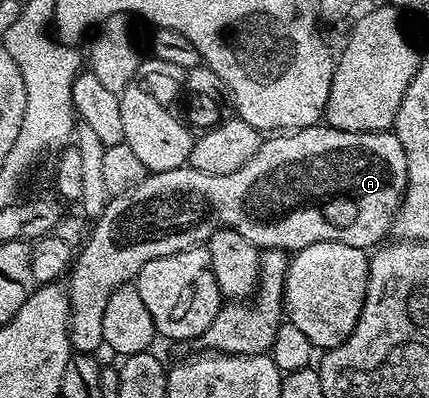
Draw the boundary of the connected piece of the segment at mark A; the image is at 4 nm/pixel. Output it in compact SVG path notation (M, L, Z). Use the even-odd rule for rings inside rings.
M318 123L298 129L296 131L285 131L280 135L273 135L270 139L262 140L259 151L239 171L231 171L231 175L207 175L203 171L192 167L182 167L163 171L162 173L149 173L135 191L127 191L118 197L110 197L105 209L100 217L92 222L87 236L76 254L75 260L67 274L67 292L69 294L69 344L76 352L92 353L98 352L97 348L103 345L103 311L107 308L107 299L119 287L130 284L136 278L137 272L151 259L159 259L163 255L175 255L184 249L201 247L208 242L211 234L217 229L234 229L243 235L251 244L256 245L258 250L284 249L286 251L296 251L303 247L311 247L311 243L347 243L347 247L359 247L366 251L380 246L386 240L385 236L390 236L393 228L393 221L397 217L397 208L401 206L402 199L405 198L405 188L409 180L407 179L407 155L403 151L403 143L399 143L396 132L382 131L379 133L356 133L355 131L339 131L332 129L330 125Z

